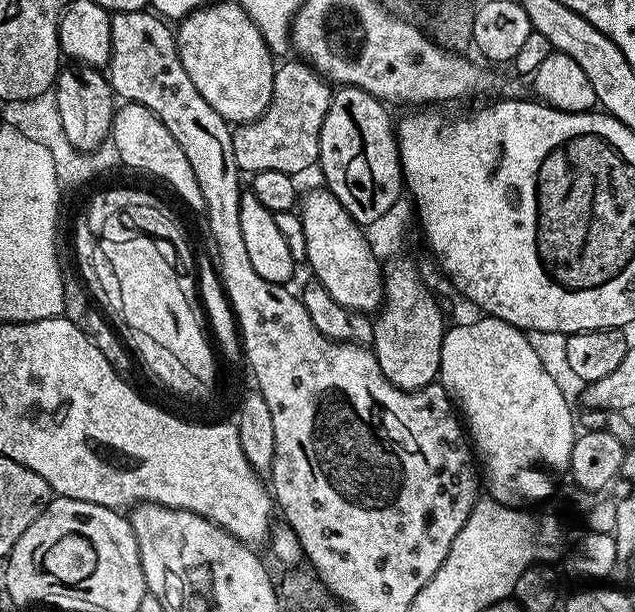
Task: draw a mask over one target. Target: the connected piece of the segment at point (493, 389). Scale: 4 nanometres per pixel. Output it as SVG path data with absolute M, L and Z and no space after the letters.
M487 315L472 325L447 327L440 346L438 380L455 409L464 417L464 428L480 461L485 483L486 480L490 483L489 495L511 506L526 502L522 500L544 499L554 488L554 475L565 473L570 467L576 416L570 413L561 383L544 370L544 363L530 345L529 335L523 329Z

